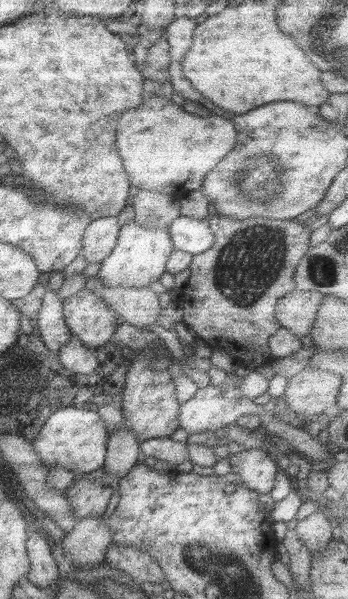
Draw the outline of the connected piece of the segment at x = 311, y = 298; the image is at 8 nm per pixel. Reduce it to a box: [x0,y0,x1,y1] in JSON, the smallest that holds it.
[274,290,323,337]

